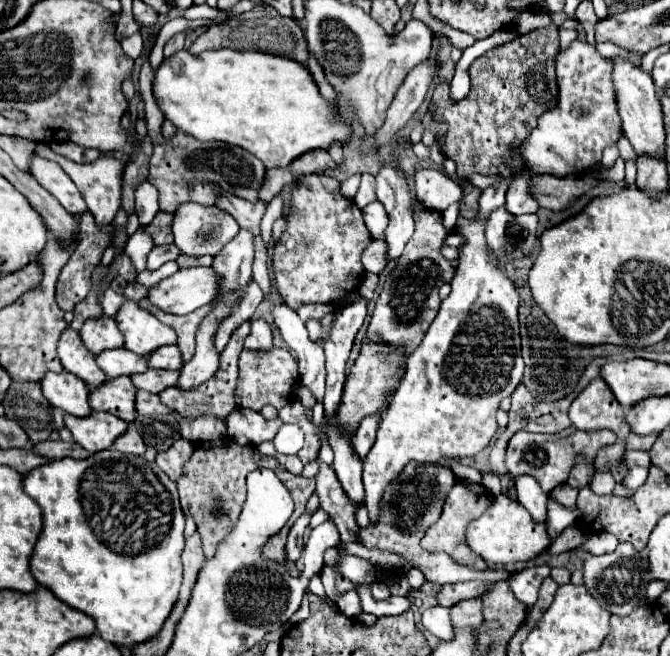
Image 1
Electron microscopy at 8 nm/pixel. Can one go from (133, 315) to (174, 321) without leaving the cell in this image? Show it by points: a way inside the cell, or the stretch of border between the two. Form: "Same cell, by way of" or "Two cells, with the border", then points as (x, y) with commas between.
Two cells, with the border (138, 302), (140, 307), (153, 312), (162, 323), (174, 329), (177, 335), (176, 344)

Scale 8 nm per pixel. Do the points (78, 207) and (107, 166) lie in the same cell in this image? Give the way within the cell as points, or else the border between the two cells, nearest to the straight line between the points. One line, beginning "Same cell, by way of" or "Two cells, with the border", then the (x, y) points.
Two cells, with the border (35, 152), (46, 159), (59, 163), (59, 166), (66, 171), (70, 179), (78, 187), (82, 199), (86, 202), (87, 210)

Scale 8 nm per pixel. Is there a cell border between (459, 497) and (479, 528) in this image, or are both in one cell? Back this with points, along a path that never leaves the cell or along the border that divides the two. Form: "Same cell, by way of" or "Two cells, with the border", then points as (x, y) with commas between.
Two cells, with the border (480, 556), (476, 555), (466, 545), (466, 527), (471, 520), (481, 517), (483, 512), (488, 510), (490, 503), (493, 502), (493, 498)

